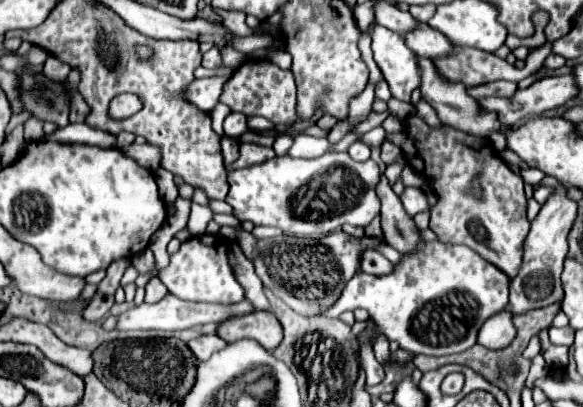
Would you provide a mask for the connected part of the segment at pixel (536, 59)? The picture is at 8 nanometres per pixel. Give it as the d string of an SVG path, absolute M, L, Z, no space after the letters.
M544 43L542 47L530 51L528 59L526 59L526 65L522 69L510 65L506 59L500 59L496 57L494 53L486 53L486 51L480 51L480 49L472 49L472 47L460 47L460 53L456 53L456 57L444 57L444 61L434 61L436 67L440 69L440 73L450 79L450 81L460 81L464 83L466 87L472 87L472 85L480 85L480 83L490 83L490 81L506 80L515 83L520 82L524 77L532 75L534 71L538 71L546 57L552 53L552 43Z

